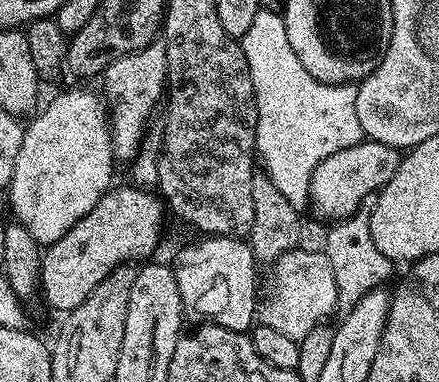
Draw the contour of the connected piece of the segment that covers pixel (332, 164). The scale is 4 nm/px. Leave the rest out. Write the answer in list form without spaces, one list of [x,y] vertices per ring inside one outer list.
[[[365,138],[356,146],[328,154],[328,158],[316,166],[310,179],[309,207],[314,207],[315,214],[325,222],[347,220],[360,205],[367,203],[390,181],[402,158],[403,153],[399,149]]]

